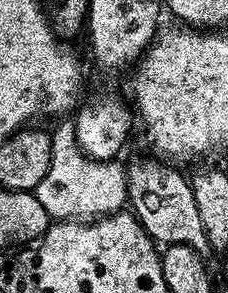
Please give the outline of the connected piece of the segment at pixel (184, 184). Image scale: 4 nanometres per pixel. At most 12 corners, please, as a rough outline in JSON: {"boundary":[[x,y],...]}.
{"boundary":[[128,163],[128,205],[154,243],[210,253],[190,179]]}

